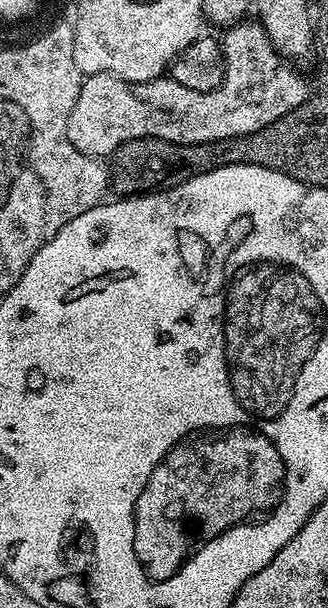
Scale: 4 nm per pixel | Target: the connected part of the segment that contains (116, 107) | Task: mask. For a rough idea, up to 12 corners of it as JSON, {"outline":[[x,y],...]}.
{"outline":[[256,19],[226,27],[209,92],[171,78],[85,76],[71,146],[109,158],[148,136],[263,130],[308,82]]}

